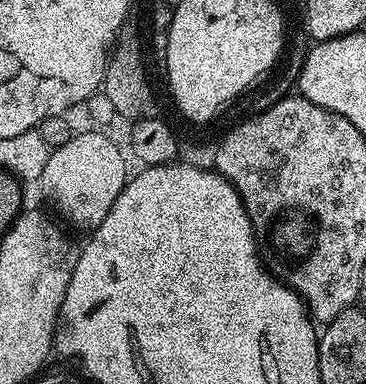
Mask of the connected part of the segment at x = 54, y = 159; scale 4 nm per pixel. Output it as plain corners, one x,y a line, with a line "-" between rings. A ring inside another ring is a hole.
77,134
71,137
65,144
54,147
45,164
45,172
41,179
41,187
51,197
51,202
72,222
75,226
87,226
94,228
109,216
109,208
113,208
113,200
121,196
123,186
129,177
127,162
119,151
119,146
106,134

